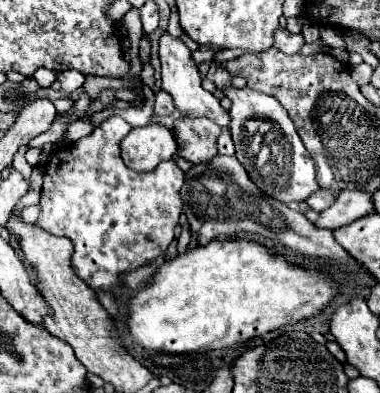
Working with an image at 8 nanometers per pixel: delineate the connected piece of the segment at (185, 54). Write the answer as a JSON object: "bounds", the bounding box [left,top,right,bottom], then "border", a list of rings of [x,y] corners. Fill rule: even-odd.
{"bounds":[159,31,233,155],"border":[[[167,31],[161,35],[159,39],[159,59],[161,59],[161,79],[163,79],[163,85],[161,89],[167,91],[173,99],[175,99],[175,107],[185,111],[187,117],[207,117],[207,119],[213,119],[217,125],[223,127],[223,133],[219,135],[219,141],[217,141],[217,147],[219,147],[219,153],[221,155],[233,155],[233,141],[231,141],[231,133],[229,133],[229,113],[219,105],[219,101],[201,87],[201,77],[199,77],[199,71],[197,71],[197,65],[193,63],[193,57],[191,57],[191,51],[187,49],[187,45],[177,39],[177,37],[171,37]]]}

